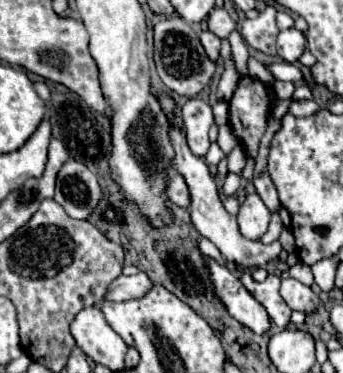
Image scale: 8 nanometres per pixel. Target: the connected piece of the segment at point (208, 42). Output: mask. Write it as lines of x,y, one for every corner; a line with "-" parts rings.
203,30
201,32
201,44
203,44
203,48
205,48
205,52
207,52
207,56
215,62
217,58
219,58
219,50
221,50
221,40
213,34
213,32
209,32
209,30

